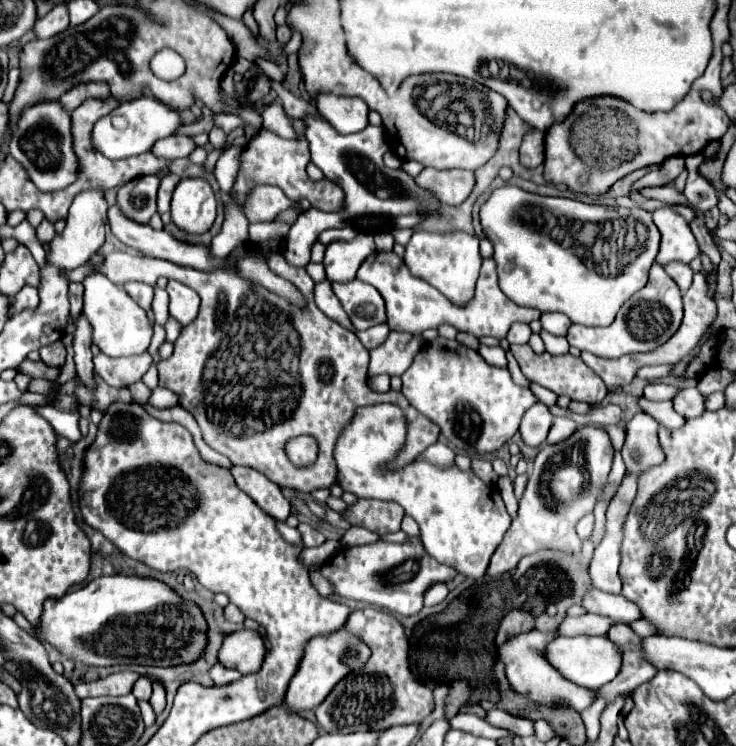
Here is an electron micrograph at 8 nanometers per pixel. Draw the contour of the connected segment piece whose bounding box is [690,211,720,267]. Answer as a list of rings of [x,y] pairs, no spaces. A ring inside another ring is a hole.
[[[696,211],[696,213],[698,213],[698,219],[690,223],[690,229],[692,229],[692,233],[694,233],[700,249],[710,257],[712,265],[718,267],[718,263],[720,263],[720,251],[718,251],[712,235],[708,233],[708,229],[706,229],[706,225],[704,225],[704,215],[702,215],[700,211]]]

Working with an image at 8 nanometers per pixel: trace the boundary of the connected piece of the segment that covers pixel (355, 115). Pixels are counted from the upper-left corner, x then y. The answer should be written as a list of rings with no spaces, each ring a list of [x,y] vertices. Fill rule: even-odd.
[[[330,93],[318,95],[316,107],[320,115],[342,135],[358,133],[364,127],[368,127],[368,105],[364,99],[352,99],[352,97],[336,97]]]

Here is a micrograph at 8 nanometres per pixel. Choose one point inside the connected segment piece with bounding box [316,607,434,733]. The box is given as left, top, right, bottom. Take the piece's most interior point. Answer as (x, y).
(383, 693)

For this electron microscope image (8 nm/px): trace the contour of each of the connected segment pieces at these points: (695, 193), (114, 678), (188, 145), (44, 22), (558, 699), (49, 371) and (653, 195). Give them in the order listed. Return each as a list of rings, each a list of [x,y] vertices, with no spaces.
[[[702,153],[686,157],[688,177],[683,193],[689,204],[705,212],[718,204],[718,197],[709,182],[698,174],[696,167],[700,163],[702,163]]]
[[[120,671],[120,673],[112,673],[98,681],[78,683],[74,685],[74,691],[80,699],[98,697],[98,695],[126,695],[132,691],[132,685],[138,677],[140,675],[136,671]]]
[[[170,135],[168,139],[160,139],[156,147],[152,147],[152,153],[162,159],[178,159],[178,157],[188,157],[194,151],[194,143],[190,137],[184,135]]]
[[[60,3],[60,7],[54,7],[46,17],[38,19],[34,25],[34,33],[38,39],[48,39],[52,35],[58,35],[70,25],[68,21],[68,3]]]
[[[540,631],[512,635],[502,645],[496,645],[498,661],[504,663],[506,679],[508,679],[508,683],[512,683],[516,693],[528,695],[528,699],[534,699],[534,703],[544,703],[546,707],[548,707],[548,703],[556,703],[556,707],[572,707],[572,711],[580,713],[594,701],[594,691],[568,683],[566,679],[560,677],[560,673],[552,665],[548,665],[542,651],[544,651],[544,645],[554,635],[556,633],[540,633]]]
[[[26,359],[24,363],[20,363],[20,371],[30,375],[30,377],[38,377],[38,375],[60,375],[60,367],[48,367],[42,361],[30,361]]]
[[[664,185],[664,187],[652,187],[652,189],[642,189],[640,191],[642,195],[646,195],[648,199],[660,199],[664,203],[680,203],[680,205],[686,205],[686,199],[680,191],[676,191],[674,187],[670,185]]]

